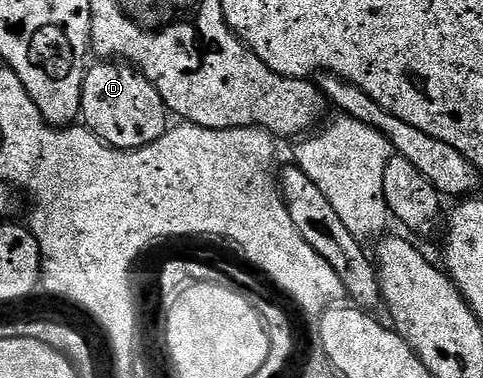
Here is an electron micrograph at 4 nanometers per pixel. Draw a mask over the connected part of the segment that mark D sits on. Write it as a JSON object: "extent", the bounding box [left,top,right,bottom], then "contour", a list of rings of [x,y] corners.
{"extent":[81,61,168,151],"contour":[[[98,61],[91,66],[84,77],[82,86],[82,114],[81,122],[97,139],[121,151],[135,151],[144,145],[152,145],[152,141],[159,139],[168,130],[168,112],[160,93],[139,73],[137,67],[131,67],[125,61]]]}

